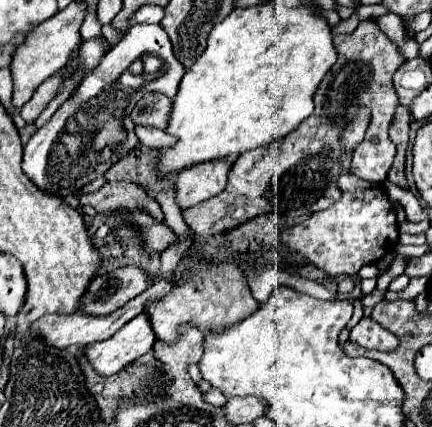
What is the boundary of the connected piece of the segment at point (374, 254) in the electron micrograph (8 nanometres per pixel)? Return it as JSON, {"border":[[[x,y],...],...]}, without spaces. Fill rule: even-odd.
{"border":[[[362,109],[354,117],[354,121],[346,125],[346,131],[342,134],[342,177],[337,179],[338,188],[342,189],[342,199],[332,207],[318,211],[304,223],[280,233],[282,247],[286,247],[290,253],[300,255],[330,277],[356,275],[362,265],[384,259],[398,243],[398,219],[384,187],[380,183],[368,183],[348,173],[352,151],[362,142],[368,121],[370,113]]]}

